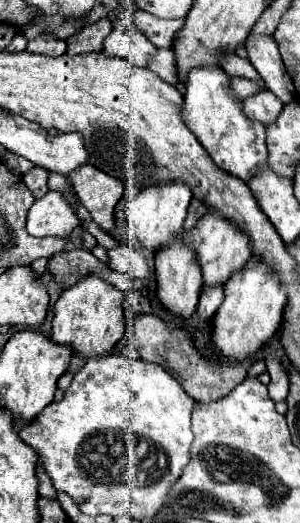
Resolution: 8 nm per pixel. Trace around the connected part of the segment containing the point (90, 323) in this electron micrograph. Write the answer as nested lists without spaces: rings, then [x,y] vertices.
[[[87,274],[79,278],[71,288],[65,288],[55,304],[53,334],[51,338],[59,344],[69,344],[77,354],[87,358],[99,358],[111,352],[113,344],[125,332],[125,292],[109,286],[97,274]]]

